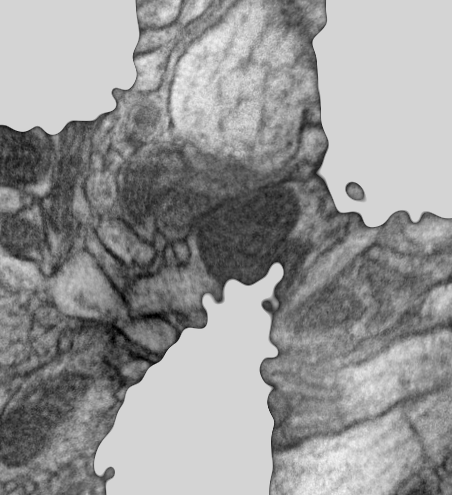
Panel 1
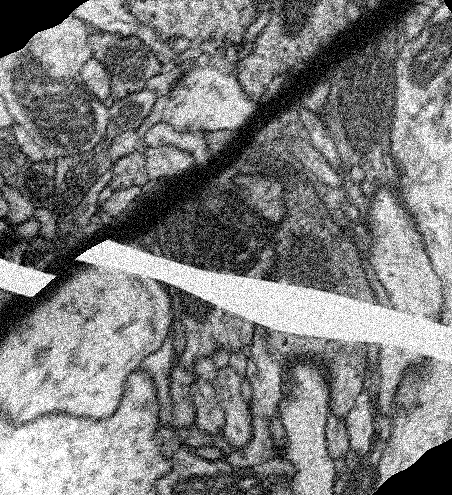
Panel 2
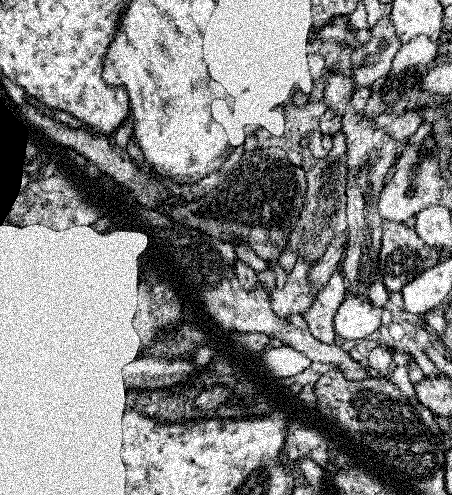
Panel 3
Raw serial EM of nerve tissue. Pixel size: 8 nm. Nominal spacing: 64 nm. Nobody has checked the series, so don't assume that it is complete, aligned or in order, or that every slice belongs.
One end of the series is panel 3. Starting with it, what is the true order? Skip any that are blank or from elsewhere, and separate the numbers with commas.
3, 1, 2

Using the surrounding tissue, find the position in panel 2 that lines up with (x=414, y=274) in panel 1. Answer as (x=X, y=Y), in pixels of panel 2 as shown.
(x=330, y=401)

